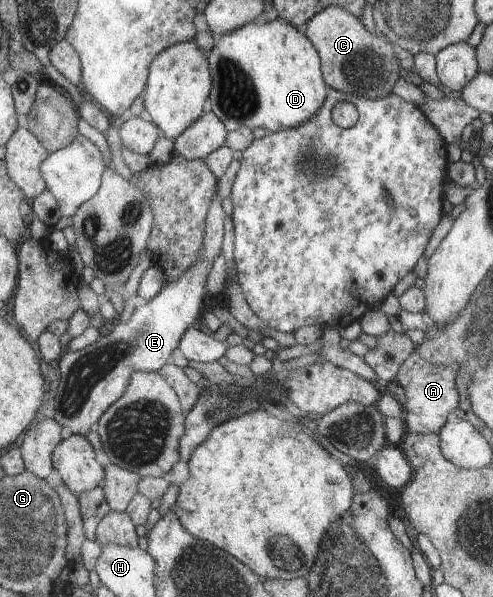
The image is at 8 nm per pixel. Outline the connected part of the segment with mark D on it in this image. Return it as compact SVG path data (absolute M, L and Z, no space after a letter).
M280 17L263 25L250 22L221 38L207 53L212 78L209 100L211 112L224 123L228 132L236 131L239 126L251 130L263 127L267 133L289 130L318 113L331 88L324 81L316 48L291 23Z

